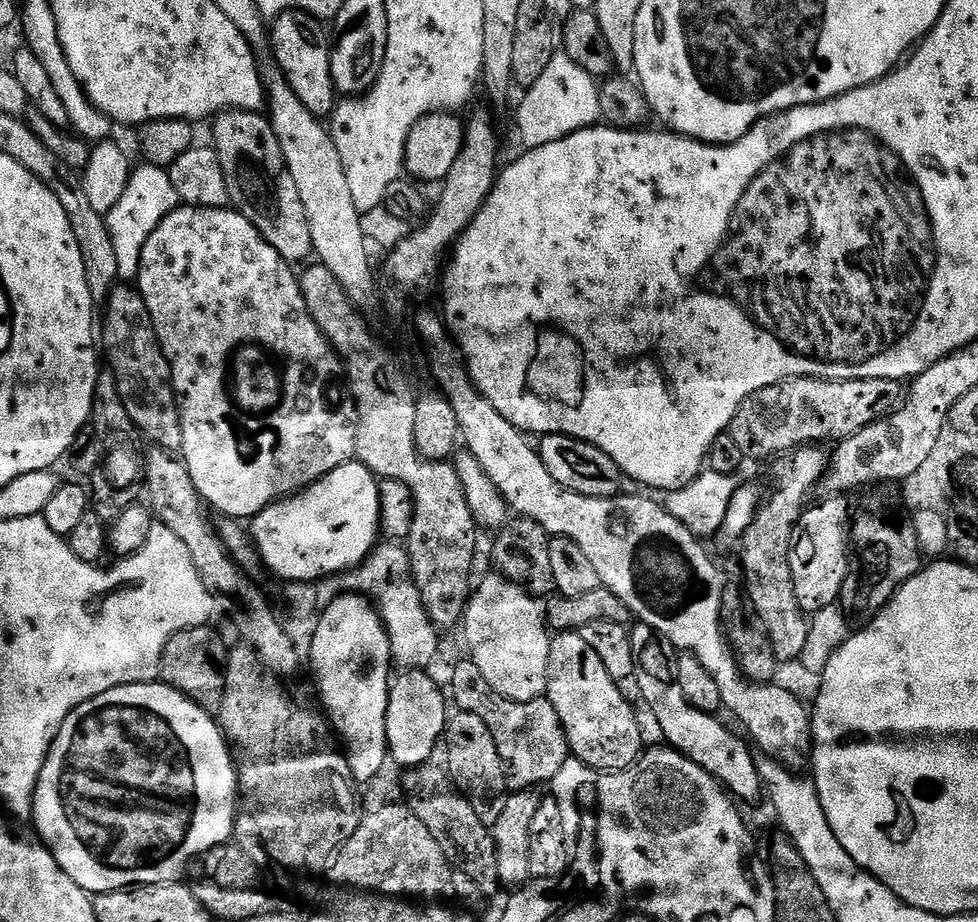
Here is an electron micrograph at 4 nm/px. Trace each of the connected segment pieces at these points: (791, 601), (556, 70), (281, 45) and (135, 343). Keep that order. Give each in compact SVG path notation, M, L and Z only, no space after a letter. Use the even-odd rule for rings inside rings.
M820 446L797 448L777 459L772 468L776 489L767 493L753 522L742 539L744 545L744 584L748 587L747 603L753 613L760 615L759 623L767 632L776 651L777 661L799 660L806 650L809 617L798 606L794 594L794 578L790 566L792 535L804 509L813 499L812 491L818 488L828 471L829 453ZM809 499L809 500L808 500Z
M563 54L550 58L550 66L546 66L542 78L538 78L538 82L527 88L523 95L516 112L516 124L520 127L523 147L528 150L558 142L578 130L593 127L600 120L597 77L586 74L578 62Z
M299 10L284 12L270 24L270 52L274 62L284 71L294 94L318 118L328 118L338 103L336 83L330 70L332 50L330 36L324 33L319 19Z
M132 286L113 288L106 307L102 348L108 351L107 367L114 374L116 389L122 402L126 402L126 410L130 410L136 431L145 441L153 440L151 443L155 447L179 453L182 446L180 408L176 405L176 391L172 388L172 371L154 330L150 310L146 310L146 302Z

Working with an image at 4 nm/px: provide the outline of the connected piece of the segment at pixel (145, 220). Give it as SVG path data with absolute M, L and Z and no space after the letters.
M147 162L141 165L141 168L131 169L122 198L118 198L114 210L106 214L110 242L114 242L114 255L118 258L118 274L124 282L135 281L140 272L142 246L146 246L146 238L150 238L150 234L158 230L162 218L169 216L181 203L178 190L174 190L174 182L170 182L167 168L159 168Z

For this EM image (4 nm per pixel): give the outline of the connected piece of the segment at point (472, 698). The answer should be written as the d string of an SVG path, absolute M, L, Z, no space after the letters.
M470 658L461 662L455 671L450 700L453 705L457 704L455 707L459 711L476 714L486 722L486 730L490 730L490 738L494 738L494 746L498 746L508 783L513 789L536 790L541 787L539 784L547 785L570 759L568 739L552 703L546 698L514 702L498 694L490 682L482 678L482 670L478 670Z

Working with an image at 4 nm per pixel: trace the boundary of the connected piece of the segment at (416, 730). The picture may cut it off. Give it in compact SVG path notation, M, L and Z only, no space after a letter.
M407 669L400 676L391 681L387 696L386 710L386 728L388 750L391 759L402 765L402 768L423 767L429 763L433 757L432 754L440 741L443 739L443 734L447 728L447 721L450 715L448 700L445 691L440 688L423 669Z

